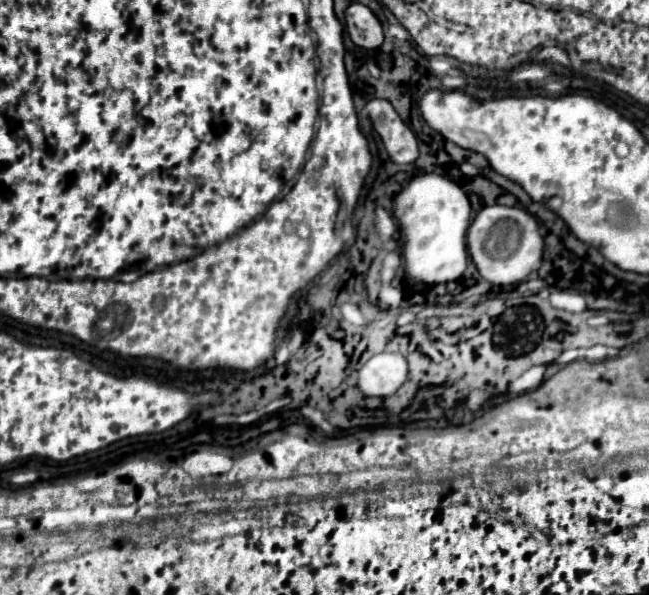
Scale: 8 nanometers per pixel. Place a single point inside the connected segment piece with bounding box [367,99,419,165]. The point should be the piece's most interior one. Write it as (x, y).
(400, 142)

